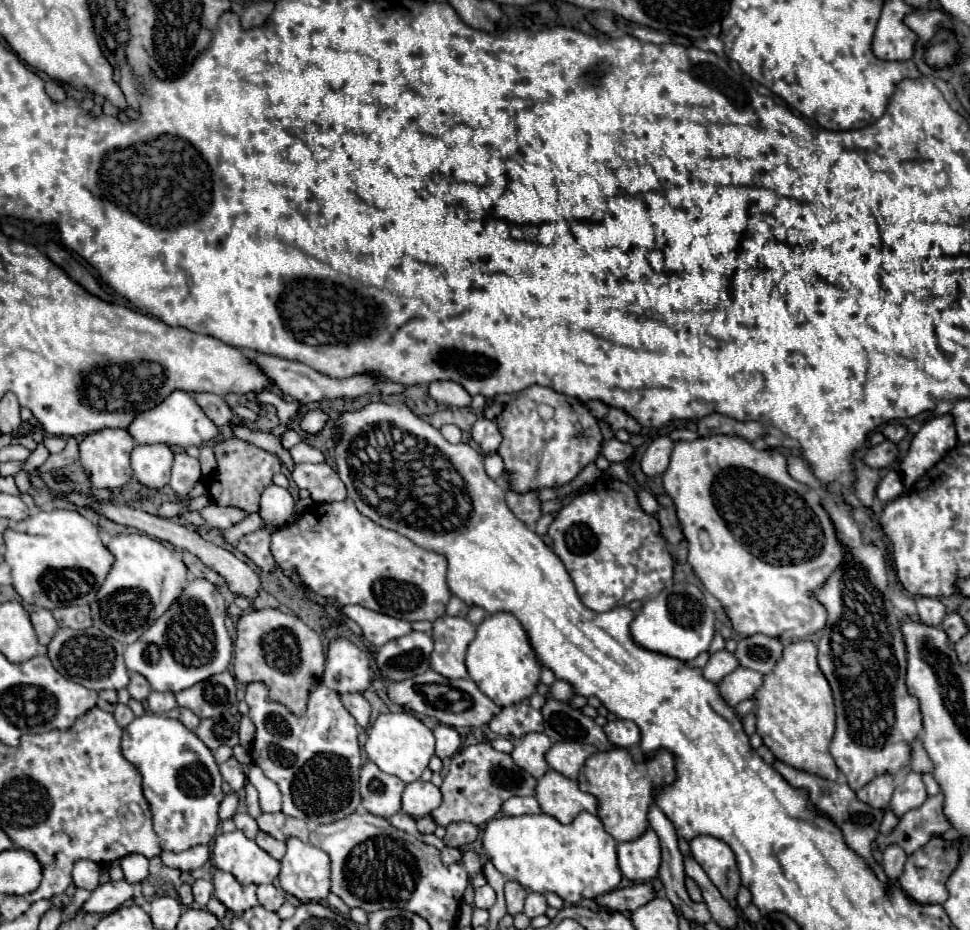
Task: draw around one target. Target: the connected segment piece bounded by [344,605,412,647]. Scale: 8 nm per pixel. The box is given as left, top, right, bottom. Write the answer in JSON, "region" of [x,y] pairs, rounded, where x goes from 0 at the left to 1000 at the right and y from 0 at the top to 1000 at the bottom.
{"region":[[[359,651],[355,653],[355,659],[371,672],[373,683],[388,696],[394,696],[396,691],[416,685],[425,678],[425,672],[421,668],[408,666],[396,659],[388,659],[371,651]]]}

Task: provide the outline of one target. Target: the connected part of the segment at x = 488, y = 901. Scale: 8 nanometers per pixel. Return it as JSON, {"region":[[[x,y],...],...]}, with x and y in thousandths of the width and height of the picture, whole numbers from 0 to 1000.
{"region":[[[501,949],[489,958],[489,975],[505,977],[511,971],[511,958]]]}

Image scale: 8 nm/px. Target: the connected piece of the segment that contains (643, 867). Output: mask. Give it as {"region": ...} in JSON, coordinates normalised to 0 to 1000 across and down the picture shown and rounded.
{"region":[[[668,891],[656,904],[637,906],[637,930],[647,947],[670,947],[678,941],[682,913],[678,898]]]}

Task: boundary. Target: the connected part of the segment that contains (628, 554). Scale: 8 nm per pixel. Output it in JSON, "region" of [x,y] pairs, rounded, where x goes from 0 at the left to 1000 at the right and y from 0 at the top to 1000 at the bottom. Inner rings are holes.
{"region":[[[637,516],[615,517],[592,534],[575,549],[565,575],[600,648],[610,657],[629,657],[656,644],[664,646],[668,640],[680,638],[695,618],[695,603],[680,577],[678,558],[666,554],[656,539],[656,530]],[[635,528],[643,528],[643,532],[635,532]]]}

